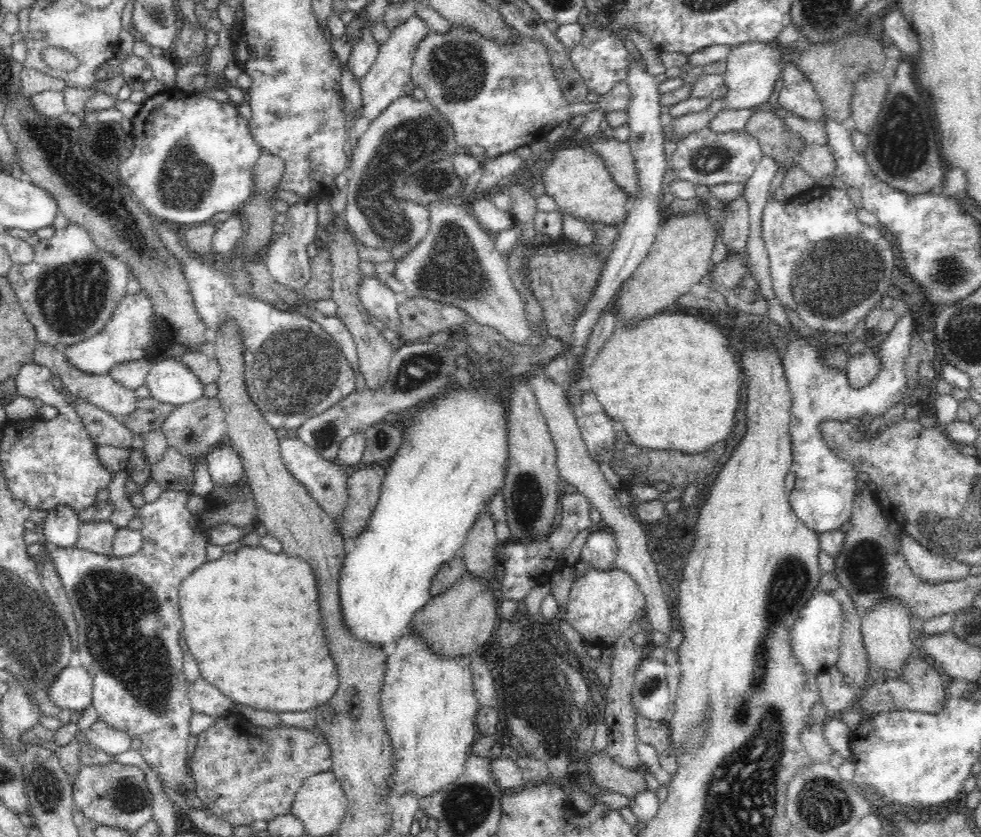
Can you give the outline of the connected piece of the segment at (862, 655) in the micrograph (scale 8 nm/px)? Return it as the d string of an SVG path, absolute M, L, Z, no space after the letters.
M844 587L837 588L833 595L843 610L842 638L836 667L842 671L844 681L860 689L856 694L858 696L865 688L868 675L867 652L861 634L862 613L854 606Z

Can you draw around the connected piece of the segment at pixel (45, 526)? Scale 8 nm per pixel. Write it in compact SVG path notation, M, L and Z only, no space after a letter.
M64 505L48 511L40 527L45 544L52 544L58 548L74 548L78 540L80 523L78 513Z

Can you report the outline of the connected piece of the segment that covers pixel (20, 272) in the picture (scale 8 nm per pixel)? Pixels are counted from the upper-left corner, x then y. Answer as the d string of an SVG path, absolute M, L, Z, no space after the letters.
M70 223L66 228L56 229L52 237L40 239L35 246L33 259L28 264L13 264L4 278L8 279L18 303L34 325L37 341L52 347L66 344L68 348L104 330L106 322L112 319L118 302L127 294L129 270L114 255L100 250L85 228Z

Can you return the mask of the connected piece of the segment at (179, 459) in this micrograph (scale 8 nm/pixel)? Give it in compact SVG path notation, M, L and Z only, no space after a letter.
M168 447L162 460L151 466L151 478L162 491L192 494L194 460L185 457L177 448Z

